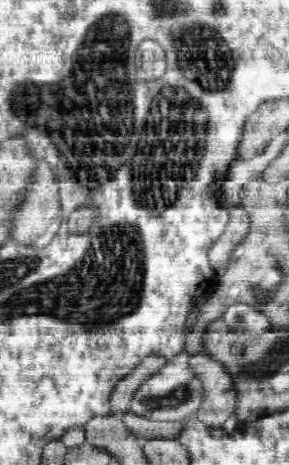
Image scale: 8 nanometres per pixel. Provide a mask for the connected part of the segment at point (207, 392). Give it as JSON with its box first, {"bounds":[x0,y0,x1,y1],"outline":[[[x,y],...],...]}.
{"bounds":[188,354,237,429],"outline":[[[192,354],[188,362],[202,385],[202,400],[195,414],[209,428],[221,429],[237,405],[235,380],[225,364],[213,356]]]}

